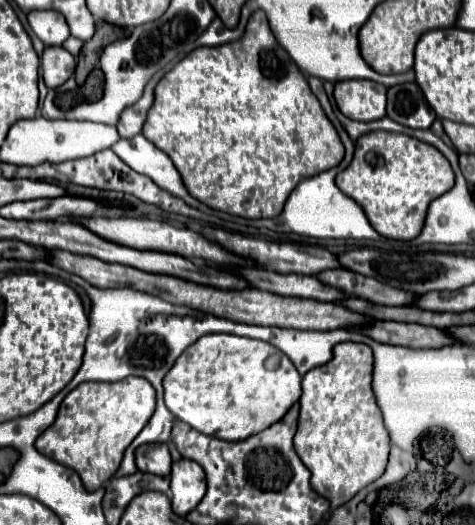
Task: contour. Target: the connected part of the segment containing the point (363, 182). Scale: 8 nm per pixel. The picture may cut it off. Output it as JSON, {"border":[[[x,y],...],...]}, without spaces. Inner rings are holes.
{"border":[[[372,131],[356,141],[354,159],[336,175],[336,185],[364,209],[380,235],[410,241],[420,233],[430,201],[454,185],[454,173],[436,147],[402,133]]]}

